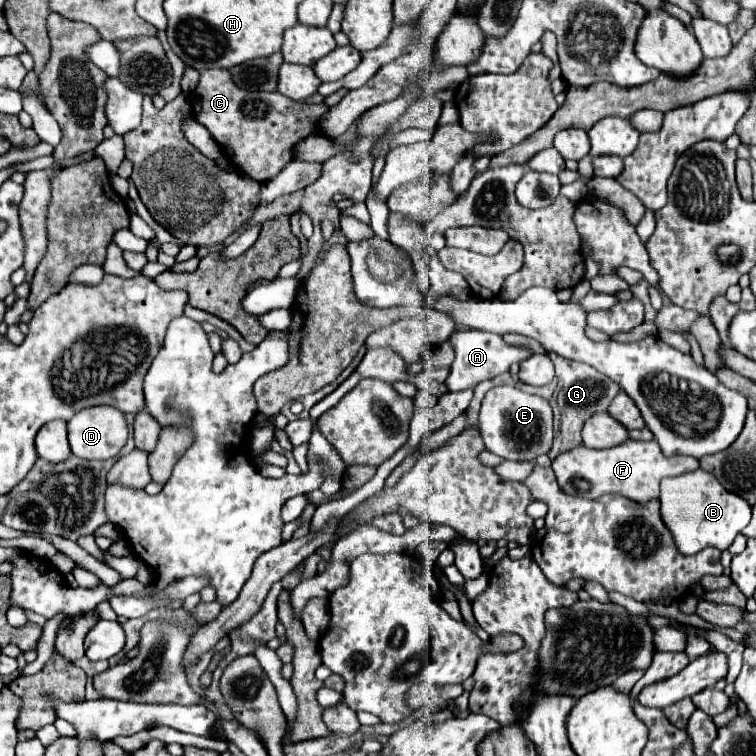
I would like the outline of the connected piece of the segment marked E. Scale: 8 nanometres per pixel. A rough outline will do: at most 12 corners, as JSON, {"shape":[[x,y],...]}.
{"shape":[[516,387],[480,407],[484,447],[508,461],[552,449],[552,407]]}

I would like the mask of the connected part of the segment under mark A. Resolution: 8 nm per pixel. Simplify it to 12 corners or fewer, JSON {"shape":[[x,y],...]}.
{"shape":[[478,329],[454,331],[448,391],[474,387],[532,351]]}

